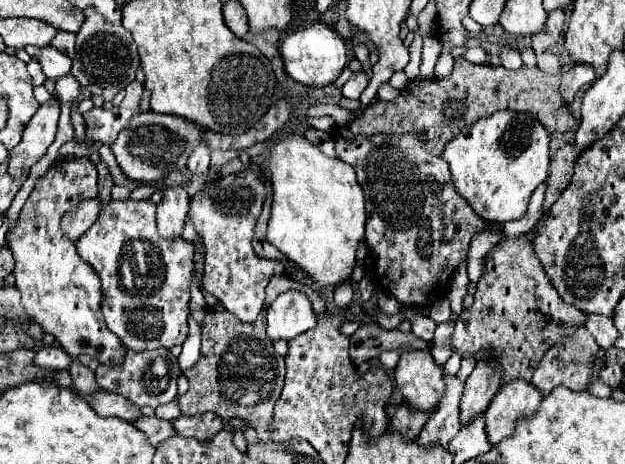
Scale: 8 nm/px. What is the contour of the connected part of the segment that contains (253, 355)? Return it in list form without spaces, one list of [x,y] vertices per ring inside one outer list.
[[[223,306],[207,310],[201,330],[201,356],[193,368],[185,370],[189,390],[177,398],[185,416],[215,412],[223,420],[233,416],[245,418],[251,422],[263,442],[271,442],[269,424],[273,420],[273,406],[283,390],[285,360],[275,354],[273,344],[265,334],[265,314],[267,312],[261,312],[255,322],[245,324]]]

